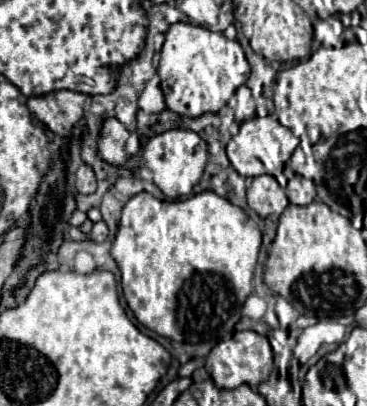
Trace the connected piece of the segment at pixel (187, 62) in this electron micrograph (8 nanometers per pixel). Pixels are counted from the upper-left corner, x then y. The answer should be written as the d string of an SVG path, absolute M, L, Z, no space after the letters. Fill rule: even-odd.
M190 23L170 25L156 71L166 97L166 107L184 117L216 113L250 77L250 65L238 41L230 41L222 33Z

